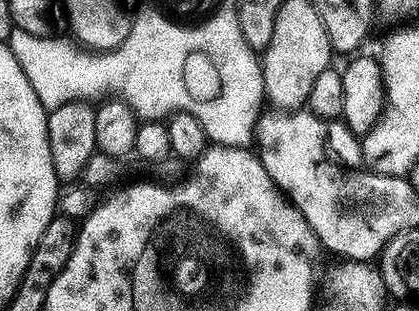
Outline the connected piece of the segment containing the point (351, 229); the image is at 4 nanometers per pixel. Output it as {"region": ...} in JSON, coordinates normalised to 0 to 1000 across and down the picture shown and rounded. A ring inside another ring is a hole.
{"region":[[[649,354],[642,363],[642,373],[640,363],[623,370],[606,441],[625,534],[635,534],[635,559],[644,559],[668,614],[716,678],[721,701],[740,714],[740,740],[749,740],[780,807],[785,797],[797,820],[823,823],[819,833],[831,842],[895,839],[943,752],[926,746],[926,759],[916,759],[916,772],[888,797],[888,656],[897,656],[897,630],[888,630],[888,579],[909,579],[916,566],[862,534],[862,453],[811,386],[773,386],[733,354],[680,367]]]}

